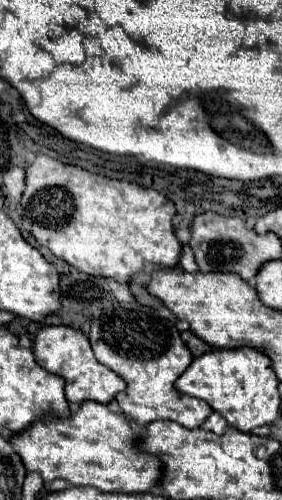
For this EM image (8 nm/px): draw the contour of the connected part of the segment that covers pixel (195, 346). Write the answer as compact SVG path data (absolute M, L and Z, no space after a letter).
M184 331L184 333L182 333L182 341L188 345L188 349L190 349L190 353L192 353L194 357L210 351L210 345L204 343L204 341L200 341L198 337L194 337L190 331Z

